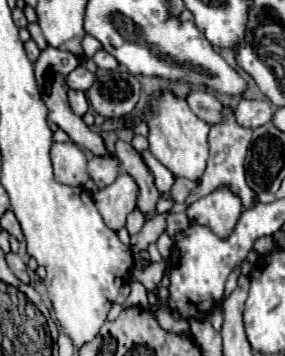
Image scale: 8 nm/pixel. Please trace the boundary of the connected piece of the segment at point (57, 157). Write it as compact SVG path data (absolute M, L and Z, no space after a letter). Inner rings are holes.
M55 142L51 148L51 162L55 170L55 180L65 186L83 186L83 168L85 168L85 182L89 180L87 156L73 142L65 144Z

